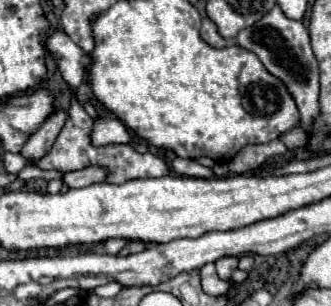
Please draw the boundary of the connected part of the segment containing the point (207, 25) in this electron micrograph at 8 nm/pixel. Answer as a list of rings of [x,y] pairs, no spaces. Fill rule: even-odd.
[[[205,17],[203,23],[201,23],[201,37],[203,37],[203,41],[209,43],[211,47],[225,47],[225,45],[229,45],[229,41],[225,41],[225,39],[219,35],[215,23],[213,23],[209,17]]]

